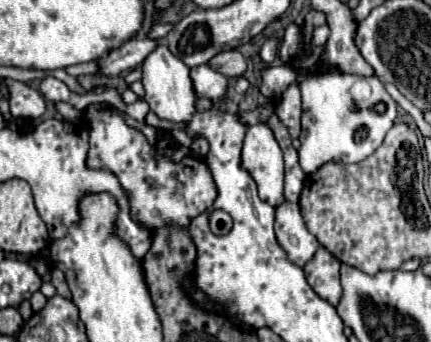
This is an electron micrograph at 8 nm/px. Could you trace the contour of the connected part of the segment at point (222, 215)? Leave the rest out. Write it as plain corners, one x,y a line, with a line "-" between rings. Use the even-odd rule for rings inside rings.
213,210
213,212
209,214
209,228
211,228
213,234
225,236
225,234
231,230
231,226
233,226
233,220
231,220
231,216
229,216
227,212
223,212
223,210

